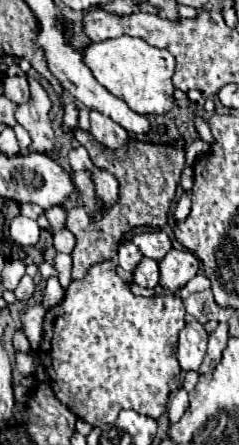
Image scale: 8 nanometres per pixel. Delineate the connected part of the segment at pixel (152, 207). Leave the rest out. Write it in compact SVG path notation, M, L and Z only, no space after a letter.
M75 128L73 130L75 138L79 140L79 144L89 152L91 160L95 166L99 166L101 170L111 172L119 184L119 200L117 204L107 210L99 222L91 222L93 214L95 214L95 192L93 192L93 182L91 176L87 172L77 172L73 176L73 182L77 186L79 192L79 204L77 208L69 210L67 214L67 230L71 230L77 238L77 244L71 252L73 258L73 280L83 278L83 274L87 272L89 266L101 262L101 260L115 260L117 248L123 240L123 236L127 232L131 232L137 226L151 226L151 228L161 228L167 224L167 212L169 212L169 204L175 196L179 178L181 178L181 170L185 166L185 152L183 148L175 148L175 146L157 146L157 144L145 144L145 142L137 142L137 152L111 152L105 146L101 146L99 142L95 142L95 138L81 130Z

